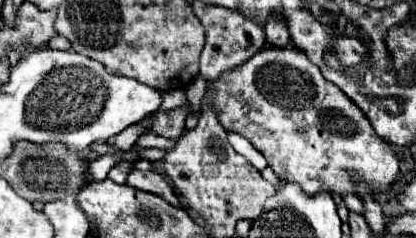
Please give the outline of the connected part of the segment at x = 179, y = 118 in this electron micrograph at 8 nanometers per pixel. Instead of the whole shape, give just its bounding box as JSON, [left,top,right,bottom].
[149,106,191,140]

